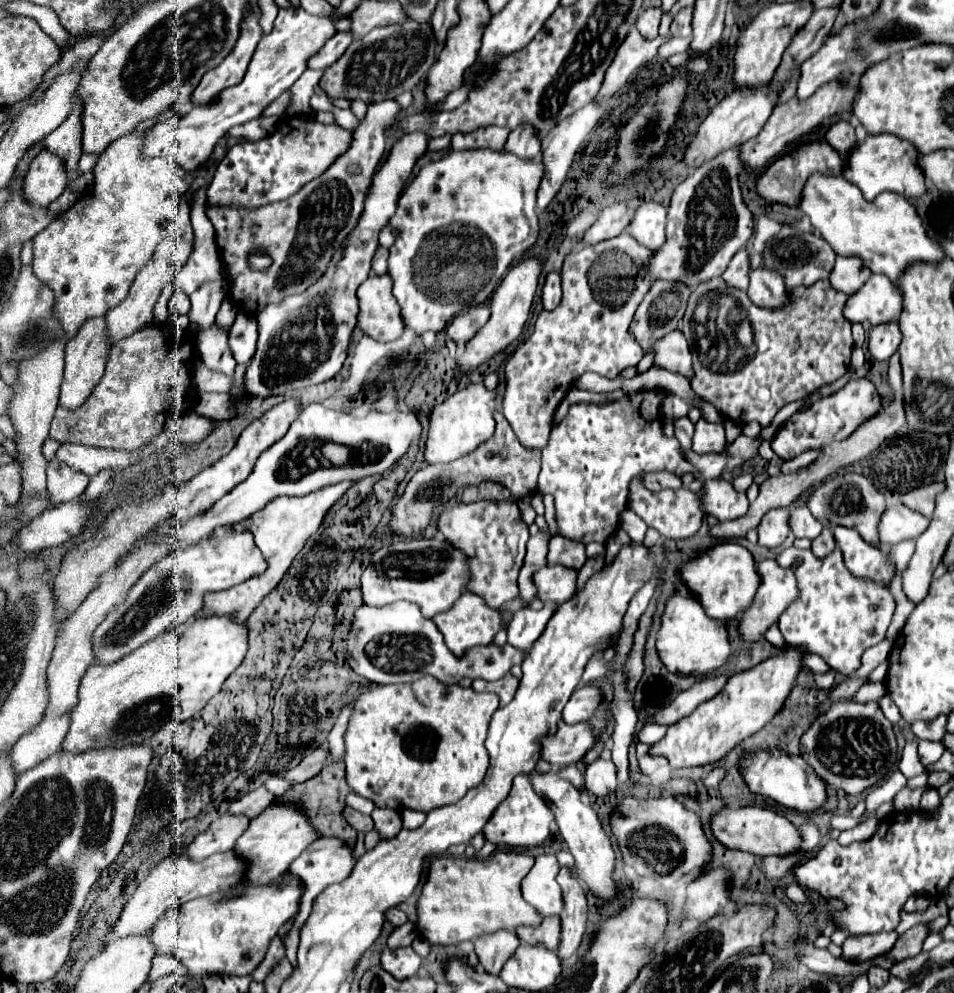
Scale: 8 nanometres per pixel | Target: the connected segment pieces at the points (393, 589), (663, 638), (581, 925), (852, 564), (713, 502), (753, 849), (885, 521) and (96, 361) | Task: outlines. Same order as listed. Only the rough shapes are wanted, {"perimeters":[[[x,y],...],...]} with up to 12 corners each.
{"perimeters":[[[443,535],[385,545],[361,577],[367,605],[453,607],[469,559]],[[677,593],[657,633],[671,673],[709,675],[731,655],[727,623]],[[561,867],[561,945],[569,959],[587,929],[587,891]],[[829,525],[847,569],[885,583],[893,567],[885,549],[855,529]],[[703,481],[705,511],[719,521],[747,513],[729,481]],[[761,807],[713,815],[727,849],[759,857],[801,851],[799,829]],[[903,503],[889,505],[879,521],[881,543],[917,539],[931,519]],[[105,319],[65,347],[61,407],[75,411],[105,371]]]}

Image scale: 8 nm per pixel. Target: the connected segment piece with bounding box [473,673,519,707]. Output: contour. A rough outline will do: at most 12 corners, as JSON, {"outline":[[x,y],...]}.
{"outline":[[511,673],[499,681],[473,681],[475,691],[489,691],[499,697],[499,707],[507,705],[519,679]]}

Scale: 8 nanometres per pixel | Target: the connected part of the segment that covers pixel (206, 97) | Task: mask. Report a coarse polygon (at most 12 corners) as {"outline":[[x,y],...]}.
{"outline":[[253,1],[235,51],[207,71],[191,101],[207,103],[237,85],[263,29]]}

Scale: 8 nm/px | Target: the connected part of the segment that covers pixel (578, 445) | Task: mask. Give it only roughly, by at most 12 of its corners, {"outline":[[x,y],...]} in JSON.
{"outline":[[661,389],[575,403],[539,489],[563,537],[605,543],[639,473],[697,469]]}

